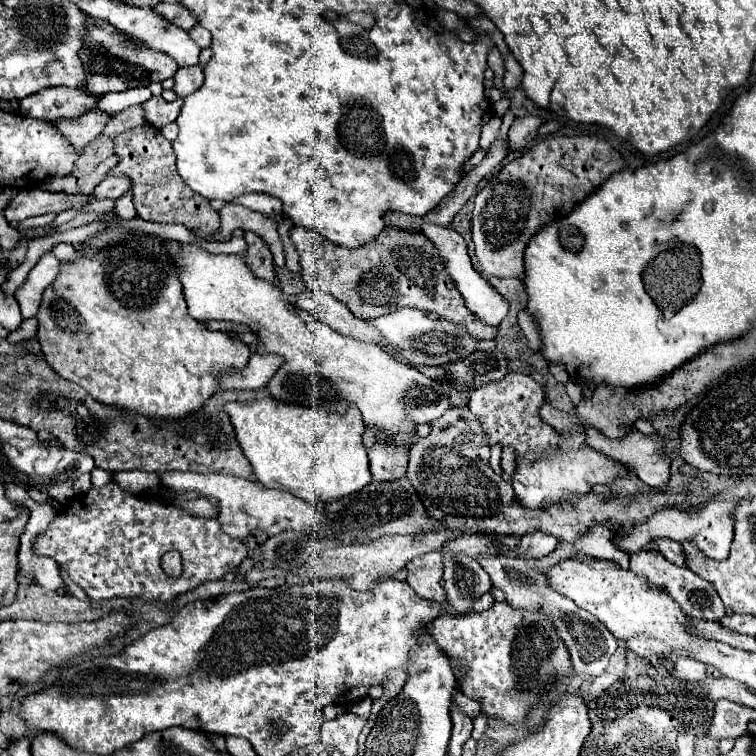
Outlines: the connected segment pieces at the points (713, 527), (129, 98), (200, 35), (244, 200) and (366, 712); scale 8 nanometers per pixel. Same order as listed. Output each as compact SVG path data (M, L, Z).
M734 497L734 499L728 499L728 501L708 501L708 503L702 503L702 507L658 511L650 519L638 523L632 529L630 535L620 539L618 547L634 553L634 551L640 551L650 539L668 537L676 543L686 543L688 541L688 543L696 545L710 559L724 561L730 555L730 545L732 545L732 539L734 539L734 509L738 507L740 501L742 501L742 497Z
M138 87L138 89L128 89L128 91L120 91L120 93L106 93L102 95L96 105L92 107L92 111L100 111L100 113L118 113L124 107L136 105L136 103L144 103L152 97L148 87Z
M196 25L196 27L192 27L190 31L188 31L188 35L196 41L196 45L198 47L210 47L210 33L202 27L202 25Z
M248 193L242 197L236 197L234 203L250 207L252 211L264 213L264 215L278 215L282 213L282 203L276 197L270 197L266 193Z
M366 697L364 701L354 703L354 705L350 707L350 713L354 713L354 715L358 715L358 717L368 719L368 717L370 717L370 707L372 707L372 699L370 699L370 697Z

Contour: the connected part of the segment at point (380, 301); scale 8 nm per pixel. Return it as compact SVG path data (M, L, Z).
M292 227L290 239L300 259L302 279L310 287L330 293L360 319L392 313L400 307L414 307L462 325L466 333L478 341L496 337L496 327L484 325L466 309L464 299L448 277L436 247L424 237L424 233L408 233L396 227L386 227L372 243L358 249L338 247L308 227Z

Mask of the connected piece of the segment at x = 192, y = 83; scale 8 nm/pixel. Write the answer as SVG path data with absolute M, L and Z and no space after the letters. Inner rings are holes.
M192 65L192 67L180 67L174 75L176 79L176 85L174 85L174 91L178 97L186 97L190 95L192 91L200 89L200 85L204 83L204 71L200 65Z

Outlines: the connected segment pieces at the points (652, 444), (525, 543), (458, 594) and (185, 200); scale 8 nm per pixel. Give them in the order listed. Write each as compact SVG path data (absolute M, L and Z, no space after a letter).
M594 429L586 431L586 445L592 447L598 453L604 453L606 457L618 461L620 465L624 465L630 473L634 473L636 477L640 477L646 485L650 487L664 487L668 485L668 477L670 477L670 459L660 459L662 455L662 437L646 437L640 431L630 431L630 435L622 441L610 441L604 435L600 435Z
M534 531L534 533L526 533L522 537L522 553L520 557L546 557L550 555L558 545L558 539L554 535L548 535L544 531Z
M440 549L444 563L444 577L440 581L442 589L448 595L452 607L456 607L456 615L470 613L472 601L490 591L490 575L466 553L454 553Z
M140 125L134 127L130 131L120 133L114 139L114 153L118 155L118 163L108 171L108 175L126 175L130 179L130 193L134 197L134 207L138 211L138 217L146 219L146 221L156 221L156 223L180 223L184 227L188 227L192 231L192 235L196 235L202 241L216 241L212 239L218 229L220 229L220 217L218 213L210 207L208 199L196 195L178 175L176 171L176 155L172 151L172 145L168 139L164 139L160 135L160 131L152 125Z

